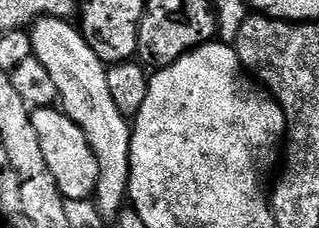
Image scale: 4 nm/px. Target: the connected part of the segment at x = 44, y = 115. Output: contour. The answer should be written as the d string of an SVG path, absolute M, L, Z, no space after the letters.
M37 108L32 111L33 124L36 135L39 136L39 145L43 148L43 160L47 160L47 168L51 176L55 176L55 184L65 201L83 201L92 199L97 193L99 180L99 160L95 160L95 152L91 152L91 144L87 144L87 136L65 113L57 108Z

